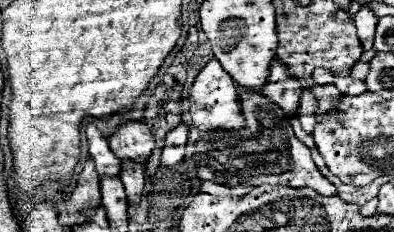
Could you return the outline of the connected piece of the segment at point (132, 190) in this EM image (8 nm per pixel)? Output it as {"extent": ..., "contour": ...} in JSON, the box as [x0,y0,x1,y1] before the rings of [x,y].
{"extent":[120,161,144,203],"contour":[[[122,161],[122,175],[120,175],[126,197],[130,203],[138,203],[144,187],[144,165],[138,165],[136,161]]]}

